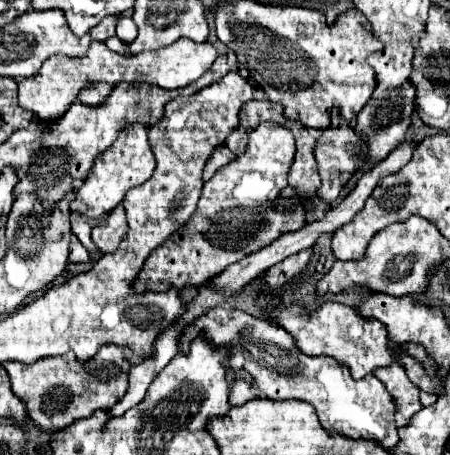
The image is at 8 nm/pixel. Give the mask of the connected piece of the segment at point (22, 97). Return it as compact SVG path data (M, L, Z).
M179 38L179 42L173 42L171 46L165 46L161 50L143 52L135 56L121 56L111 52L103 42L91 42L89 52L83 58L63 58L61 54L55 54L47 58L47 62L43 62L41 70L35 76L17 80L19 106L31 110L41 120L59 120L75 102L77 94L91 82L147 82L165 90L177 90L199 80L211 68L215 58L217 50L213 44L197 44L187 38Z

